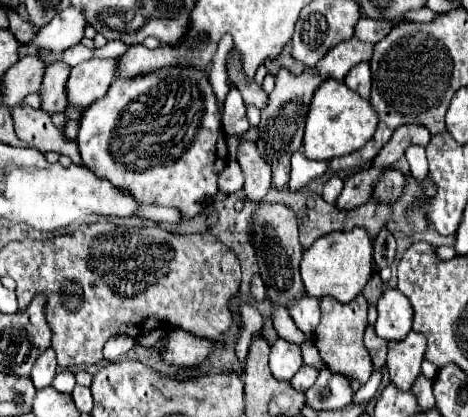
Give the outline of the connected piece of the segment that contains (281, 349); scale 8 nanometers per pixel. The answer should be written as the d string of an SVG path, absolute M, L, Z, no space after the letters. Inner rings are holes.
M277 340L271 346L271 356L269 356L269 366L275 378L279 380L291 380L297 370L303 366L303 356L301 348L293 342L287 340Z

